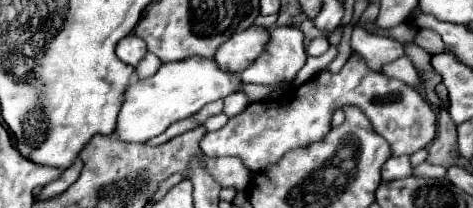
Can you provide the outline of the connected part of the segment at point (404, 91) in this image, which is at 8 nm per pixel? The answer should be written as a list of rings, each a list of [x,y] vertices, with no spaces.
[[[353,53],[339,73],[323,69],[301,87],[289,89],[277,101],[251,103],[243,113],[231,117],[219,131],[205,133],[199,147],[209,157],[239,157],[249,171],[259,173],[275,165],[285,153],[325,139],[331,131],[331,117],[337,103],[353,103],[361,107],[373,123],[373,129],[391,143],[393,155],[413,155],[427,147],[435,137],[437,117],[417,89],[369,69],[365,59]]]

